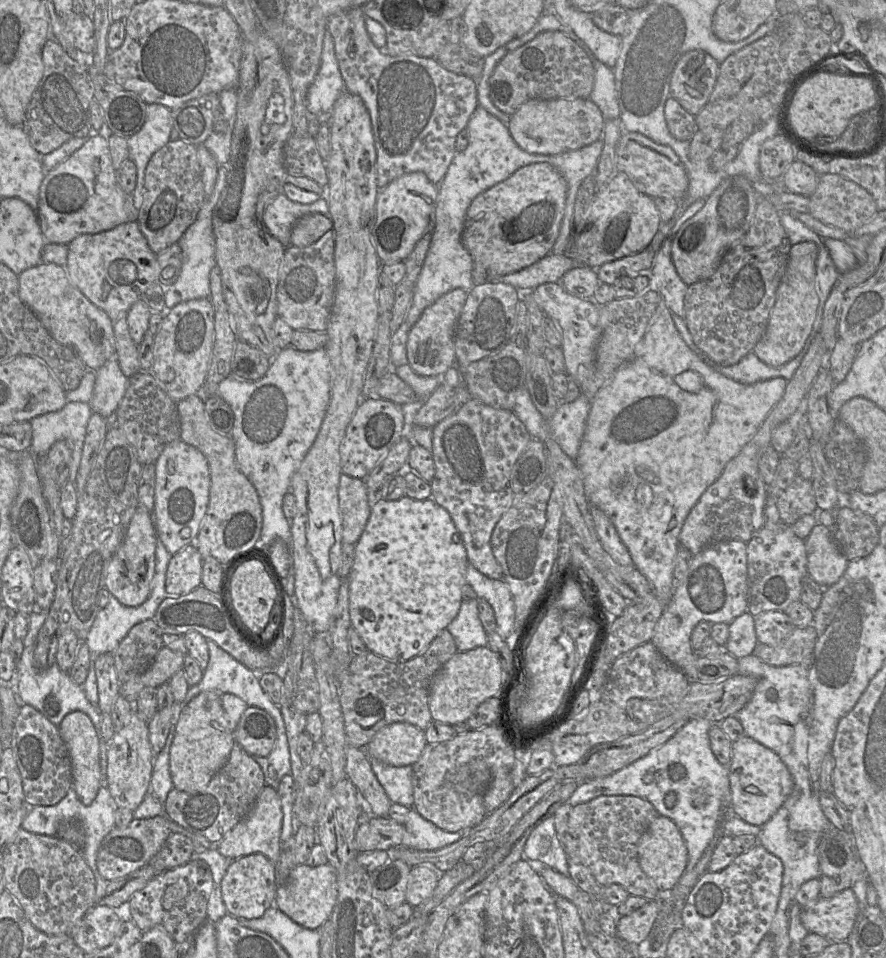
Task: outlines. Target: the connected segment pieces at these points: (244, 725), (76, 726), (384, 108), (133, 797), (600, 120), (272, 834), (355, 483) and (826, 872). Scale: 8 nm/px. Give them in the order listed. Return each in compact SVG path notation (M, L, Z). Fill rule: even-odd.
M249 706L241 715L233 737L249 755L266 757L276 743L275 721L265 710Z
M81 711L67 714L59 725L59 733L67 748L72 770L72 788L80 802L89 806L102 786L100 773L99 741L90 718Z
M362 7L349 8L328 17L327 30L334 39L345 91L360 96L370 114L377 151L377 186L379 189L385 188L394 179L411 172L423 172L432 183L439 185L456 154L457 136L466 128L479 105L478 80L447 70L432 57L390 56L385 49L378 49L372 42L365 18Z
M133 705L130 721L114 733L107 751L106 787L118 808L134 811L150 792L155 756L149 742L148 723L138 717Z
M590 98L532 99L520 106L507 126L514 141L524 151L531 154L558 155L601 139L605 121L601 110Z
M265 785L260 791L249 814L233 827L218 844L216 844L216 850L221 855L231 859L259 853L263 854L275 864L280 856L279 840L282 819L281 801L277 791L272 787Z
M342 473L338 488L342 518L342 541L356 544L371 513L371 502L365 480Z
M834 826L821 831L817 841L817 855L820 867L819 898L830 898L851 888L861 877L866 877L860 857L853 856L841 831Z

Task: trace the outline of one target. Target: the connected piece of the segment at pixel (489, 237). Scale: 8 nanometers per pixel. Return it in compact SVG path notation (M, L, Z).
M549 163L519 168L509 178L480 195L467 210L462 234L476 255L474 286L518 272L555 249L567 203L567 184Z

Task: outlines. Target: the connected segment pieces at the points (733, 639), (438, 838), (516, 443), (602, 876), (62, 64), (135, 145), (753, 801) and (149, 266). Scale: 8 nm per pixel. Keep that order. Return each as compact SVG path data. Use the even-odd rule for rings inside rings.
M746 611L729 623L728 627L728 639L723 649L737 659L751 655L758 644L754 616Z
M411 809L405 827L402 845L421 851L432 851L453 844L465 836L469 829L448 832L440 829L423 818L415 809Z
M470 399L460 409L432 428L432 455L435 476L430 482L432 499L450 514L467 552L468 562L491 579L503 579L503 571L491 548L491 535L502 515L511 507L514 493L511 489L513 467L533 439L525 425L510 410L488 406Z
M631 795L599 796L577 805L564 803L553 814L557 837L570 861L586 866L600 886L621 885L629 895L647 900L657 898L660 890L641 869L637 844L658 816L649 801Z
M47 39L42 49L44 64L43 76L34 91L21 125L29 138L31 146L41 155L59 148L71 138L89 138L94 131L90 121L90 103L94 99L94 87L89 73L77 61L72 59L64 48L54 39Z
M157 103L146 107L146 120L141 129L127 138L129 158L137 168L137 183L130 195L133 207L139 209L144 195L145 170L152 155L170 141L173 118L169 108Z
M743 735L732 742L731 758L727 765L731 790L731 815L762 827L781 807L793 789L793 779L780 757L771 749Z
M131 220L113 230L96 234L82 234L74 238L68 245L66 271L71 283L96 307L104 311L115 322L123 314L127 314L131 306L141 300L142 294L152 283L159 283L160 268L157 255L150 249L141 226Z

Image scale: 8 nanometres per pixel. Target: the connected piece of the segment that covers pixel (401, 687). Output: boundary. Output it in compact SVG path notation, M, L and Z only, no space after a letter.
M443 629L430 643L425 652L406 661L391 661L366 650L354 655L346 670L339 674L340 703L348 745L365 749L373 736L384 726L395 722L405 722L425 731L432 722L429 709L429 692L434 676L440 668L457 652L453 636Z

